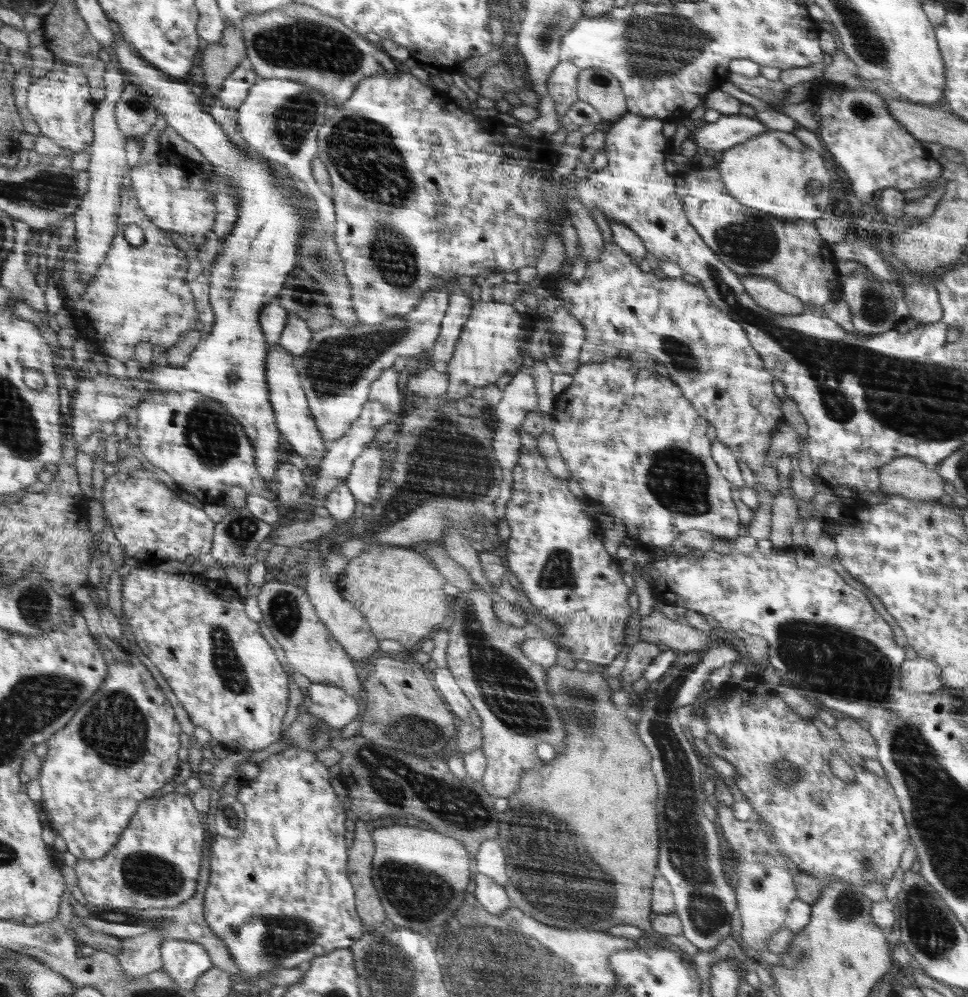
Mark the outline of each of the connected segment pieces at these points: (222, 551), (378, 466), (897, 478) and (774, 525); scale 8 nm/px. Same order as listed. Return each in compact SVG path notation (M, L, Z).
M246 506L235 507L235 510L229 512L218 522L216 526L216 536L209 552L219 561L214 567L241 566L249 573L249 566L254 563L263 563L267 557L266 554L258 553L258 546L274 529L267 522L256 518Z
M370 441L352 463L350 474L345 479L345 485L353 492L356 501L367 507L378 499L378 490L384 480L386 459L383 452Z
M911 456L893 458L879 470L880 492L918 501L938 501L944 494L945 480L927 464Z
M789 484L786 491L779 491L772 501L771 533L769 536L776 550L790 549L792 546L792 527L800 521L798 507L792 497Z

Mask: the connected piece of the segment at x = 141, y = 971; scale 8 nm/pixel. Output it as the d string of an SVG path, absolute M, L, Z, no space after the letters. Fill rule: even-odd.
M146 931L140 936L122 938L121 941L121 950L116 958L130 980L140 980L146 974L161 969L164 964L161 946L165 938L160 931Z

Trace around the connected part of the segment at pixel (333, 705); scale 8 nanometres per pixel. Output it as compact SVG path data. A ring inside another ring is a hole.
M313 683L305 690L303 708L333 729L342 729L358 716L358 701L351 694L324 683Z

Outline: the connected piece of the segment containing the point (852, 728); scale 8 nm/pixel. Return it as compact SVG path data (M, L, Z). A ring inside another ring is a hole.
M844 716L837 720L835 728L845 743L844 749L852 751L863 758L876 758L879 749L876 741L868 730L862 728L857 719Z

